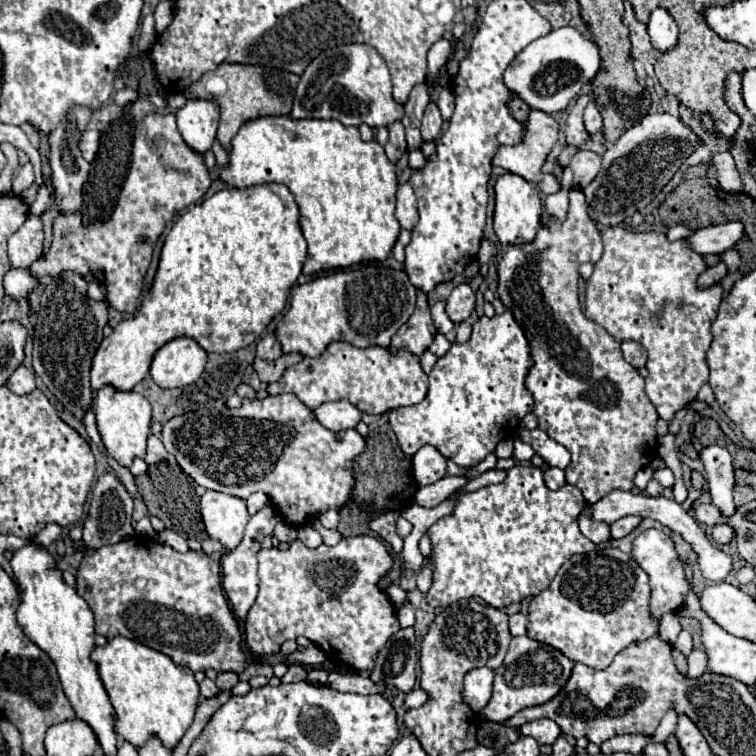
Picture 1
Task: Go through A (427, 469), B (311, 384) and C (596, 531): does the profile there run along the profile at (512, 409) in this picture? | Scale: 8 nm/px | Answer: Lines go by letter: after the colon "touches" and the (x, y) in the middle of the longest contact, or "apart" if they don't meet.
A: touches (434, 447)
B: touches (415, 403)
C: apart

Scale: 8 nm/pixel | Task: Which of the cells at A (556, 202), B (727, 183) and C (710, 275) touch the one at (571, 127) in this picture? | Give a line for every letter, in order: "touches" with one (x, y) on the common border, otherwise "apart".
A: apart
B: apart
C: apart

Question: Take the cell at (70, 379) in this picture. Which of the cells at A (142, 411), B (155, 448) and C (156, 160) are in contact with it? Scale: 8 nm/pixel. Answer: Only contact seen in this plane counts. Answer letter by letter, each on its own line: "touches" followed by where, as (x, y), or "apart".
A: touches (93, 401)
B: apart
C: touches (69, 270)

